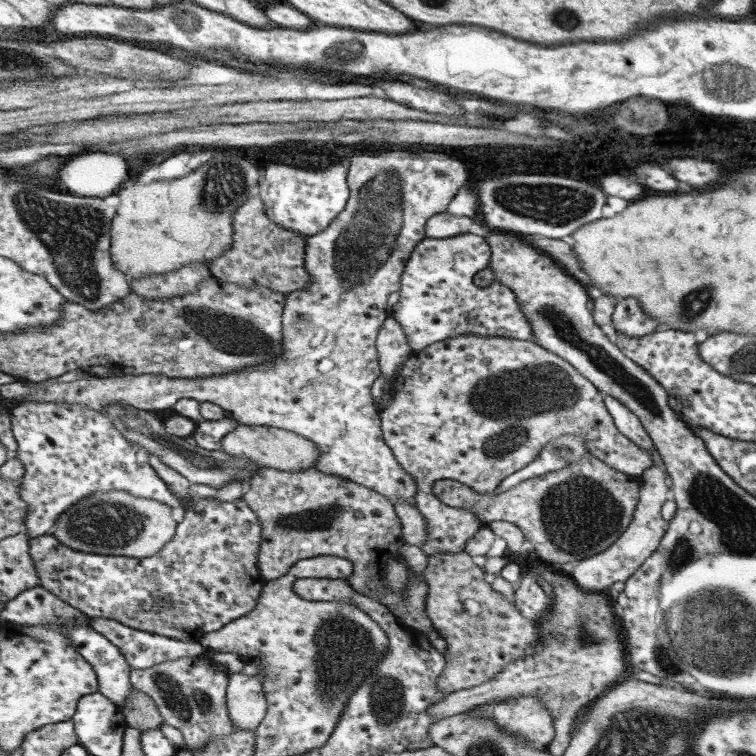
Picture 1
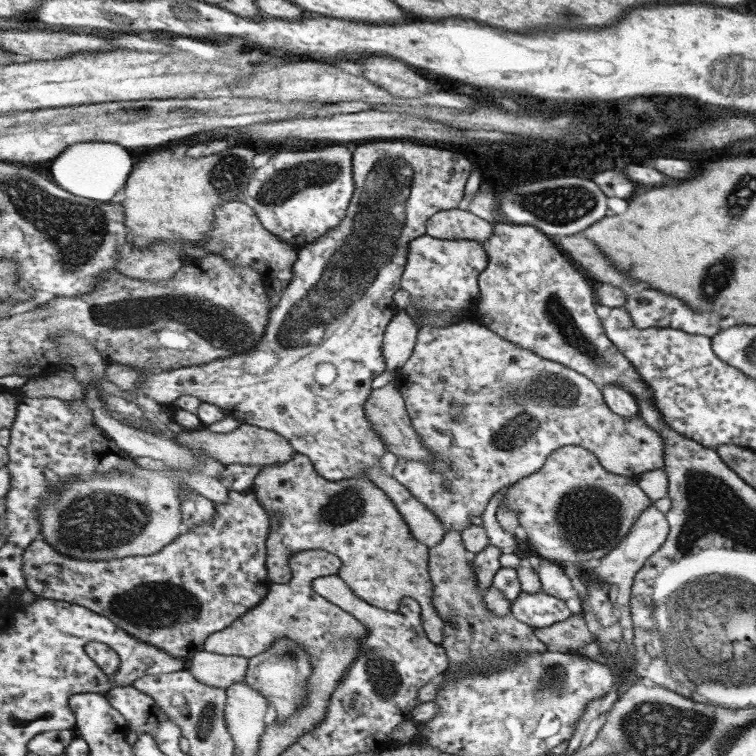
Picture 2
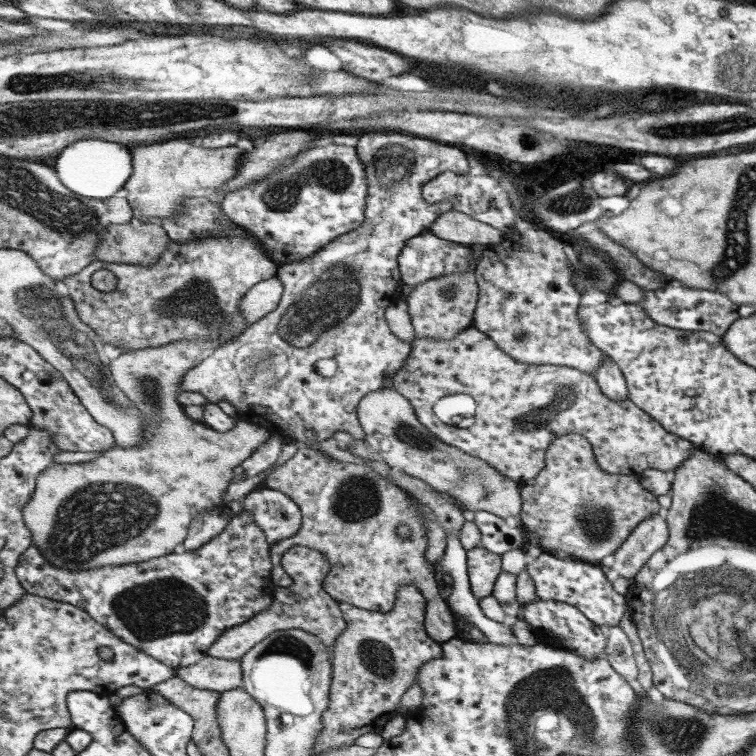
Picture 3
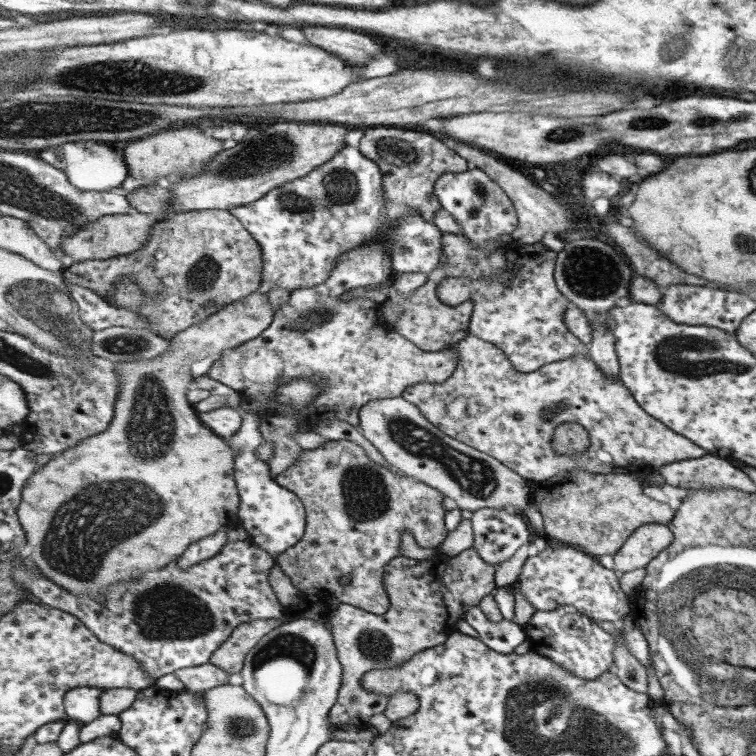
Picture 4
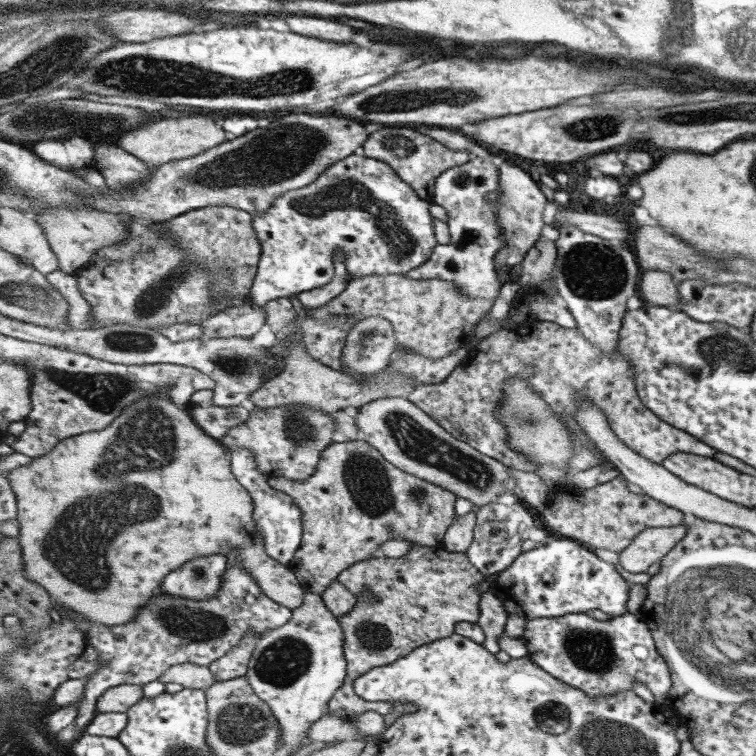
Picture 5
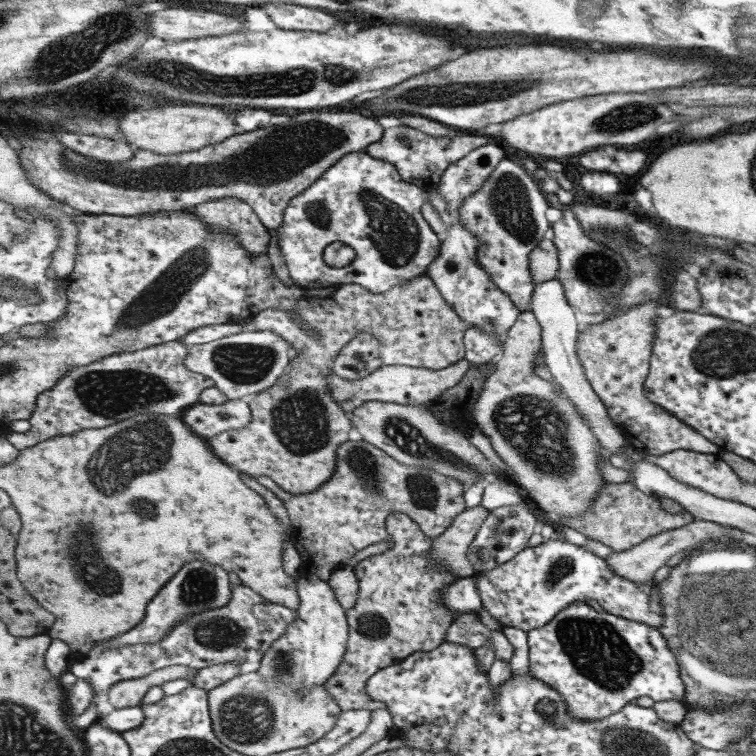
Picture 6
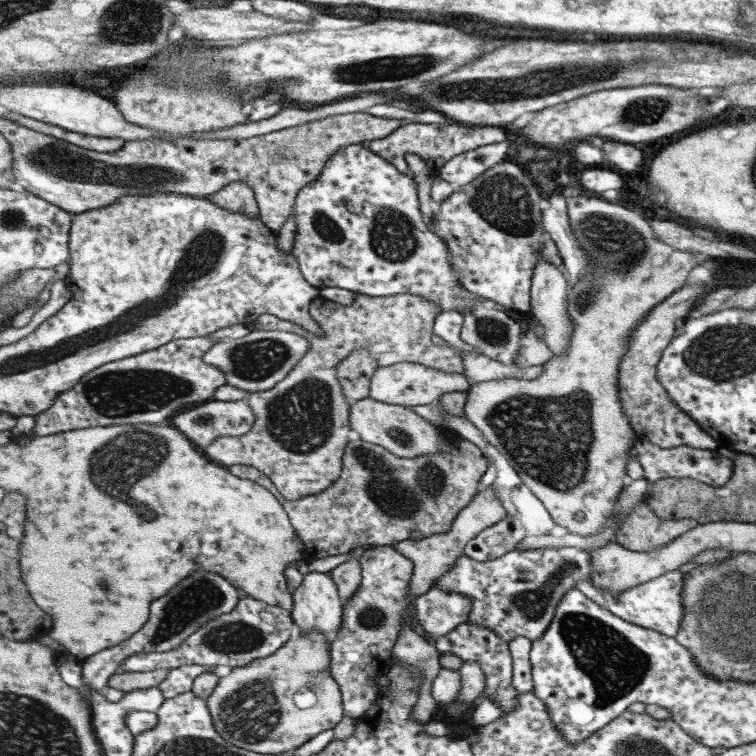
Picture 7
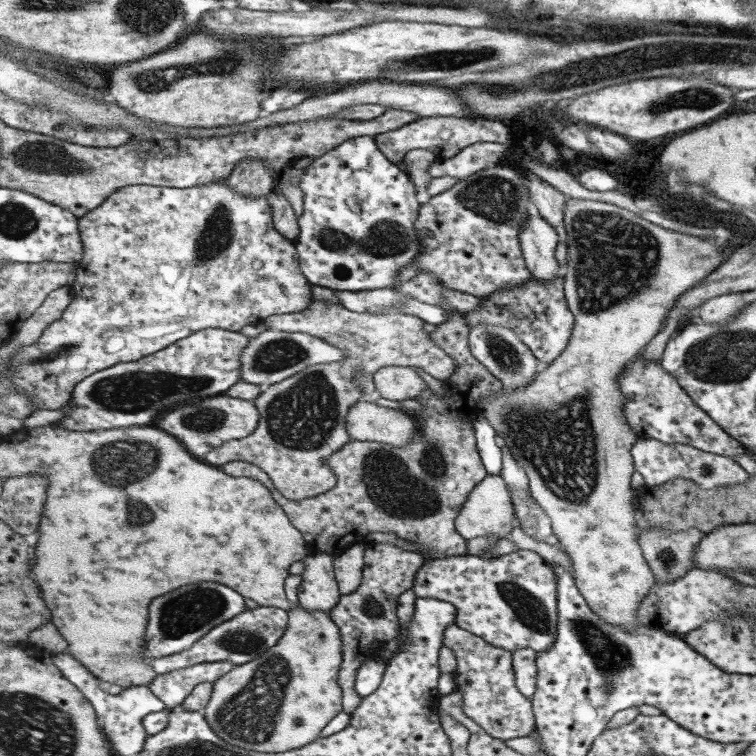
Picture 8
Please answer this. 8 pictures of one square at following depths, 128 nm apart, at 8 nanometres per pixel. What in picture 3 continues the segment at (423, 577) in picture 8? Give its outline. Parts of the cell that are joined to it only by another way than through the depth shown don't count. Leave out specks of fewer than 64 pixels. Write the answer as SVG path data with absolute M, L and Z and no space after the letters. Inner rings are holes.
M542 552L526 568L534 581L536 596L542 600L555 600L576 606L595 624L619 626L625 616L625 594L613 588L613 576L599 564L584 559Z

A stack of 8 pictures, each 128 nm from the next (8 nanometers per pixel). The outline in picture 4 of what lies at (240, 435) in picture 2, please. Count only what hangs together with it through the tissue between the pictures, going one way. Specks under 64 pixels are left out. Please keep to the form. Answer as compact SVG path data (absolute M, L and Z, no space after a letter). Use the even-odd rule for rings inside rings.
M257 291L247 298L241 298L232 305L226 306L219 313L209 317L208 320L198 322L187 330L177 333L172 348L161 356L146 358L145 360L119 362L117 364L118 373L122 378L122 385L120 386L120 394L118 394L116 417L113 418L110 428L105 430L105 433L97 434L97 436L81 442L79 446L75 446L71 450L65 450L64 453L54 455L48 463L39 466L37 474L33 474L32 480L24 488L23 500L19 506L20 523L28 539L30 550L28 557L38 570L59 586L72 590L72 593L77 596L96 594L102 588L107 591L107 587L121 580L138 580L150 570L161 570L169 564L176 563L194 543L201 541L203 538L208 538L208 536L213 536L216 532L231 524L231 520L238 516L242 501L236 480L237 449L233 447L233 443L229 443L228 438L223 438L217 435L212 428L204 426L199 412L189 402L188 392L192 388L195 378L193 372L191 372L191 363L203 360L209 354L215 354L217 358L220 358L223 351L235 349L242 343L261 336L261 333L271 326L275 313L270 298Z

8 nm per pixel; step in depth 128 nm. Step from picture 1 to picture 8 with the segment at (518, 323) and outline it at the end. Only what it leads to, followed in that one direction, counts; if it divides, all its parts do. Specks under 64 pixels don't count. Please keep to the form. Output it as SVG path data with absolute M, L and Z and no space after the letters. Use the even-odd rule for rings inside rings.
M360 136L349 139L343 142L339 146L325 153L323 157L319 157L313 164L308 166L308 169L304 172L303 178L300 180L300 188L304 192L303 201L303 212L300 216L300 236L294 240L300 255L300 266L303 268L304 275L309 279L309 282L313 285L319 285L327 287L333 290L350 290L353 292L357 291L370 291L377 290L380 288L396 288L406 295L418 298L421 302L427 304L434 304L437 306L451 305L454 306L458 311L463 314L469 311L474 311L480 304L481 299L479 296L474 294L467 294L459 290L451 290L446 288L440 283L440 278L433 274L431 270L420 270L415 278L411 278L407 282L400 280L400 274L405 269L413 266L416 262L416 258L420 256L420 237L416 230L417 220L420 218L420 208L422 202L418 198L418 190L416 189L416 183L413 182L409 174L402 169L400 165L391 162L385 156L385 153L380 149L380 145L376 142L376 139L372 136Z

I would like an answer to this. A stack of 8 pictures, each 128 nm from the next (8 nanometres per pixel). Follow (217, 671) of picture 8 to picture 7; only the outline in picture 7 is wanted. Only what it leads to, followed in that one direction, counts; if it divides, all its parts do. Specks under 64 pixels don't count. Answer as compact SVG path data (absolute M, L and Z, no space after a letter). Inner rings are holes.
M190 664L170 669L164 682L158 687L166 699L175 698L181 694L191 692L198 676L206 672L215 672L219 666Z

